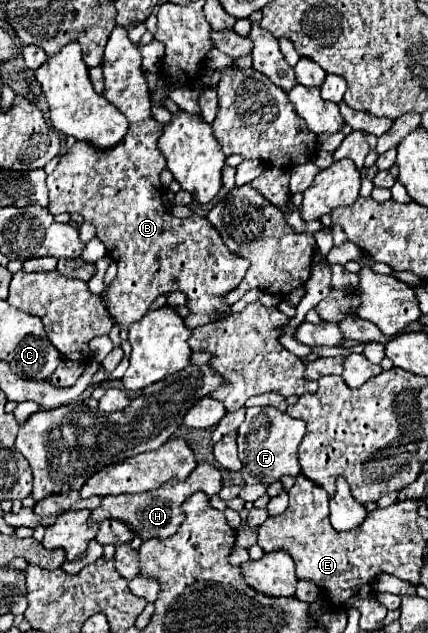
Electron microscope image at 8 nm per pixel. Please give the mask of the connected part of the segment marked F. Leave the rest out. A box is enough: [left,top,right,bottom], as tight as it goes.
[237,407,305,485]

